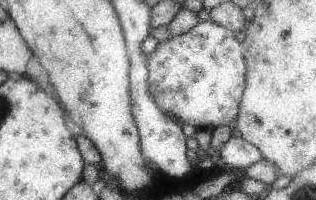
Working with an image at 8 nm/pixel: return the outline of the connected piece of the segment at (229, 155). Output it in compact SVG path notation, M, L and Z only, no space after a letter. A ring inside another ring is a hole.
M231 136L222 148L214 153L217 163L228 165L234 169L246 169L253 163L262 160L262 152L240 136Z

